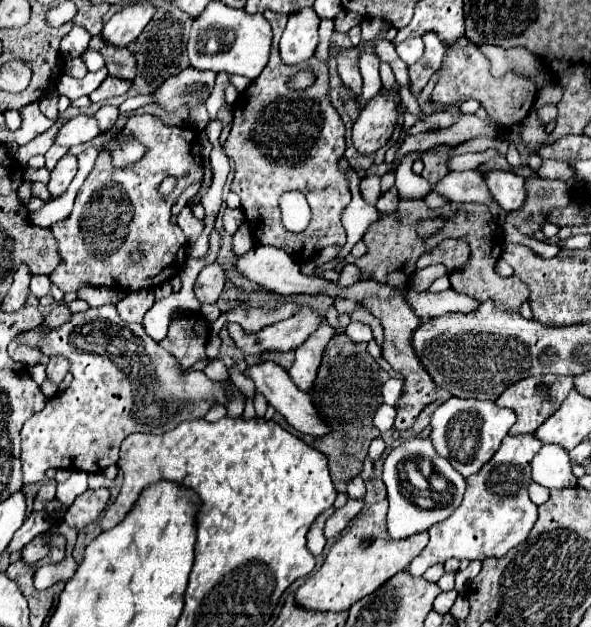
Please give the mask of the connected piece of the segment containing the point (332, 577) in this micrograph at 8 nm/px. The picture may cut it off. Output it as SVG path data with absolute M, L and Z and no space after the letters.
M388 499L374 503L368 511L354 519L348 531L344 531L344 535L334 541L318 573L310 575L296 591L298 605L318 611L346 611L360 597L374 593L374 589L378 589L392 575L408 569L410 561L426 547L428 533L422 531L402 541L390 539L386 531L386 511Z

